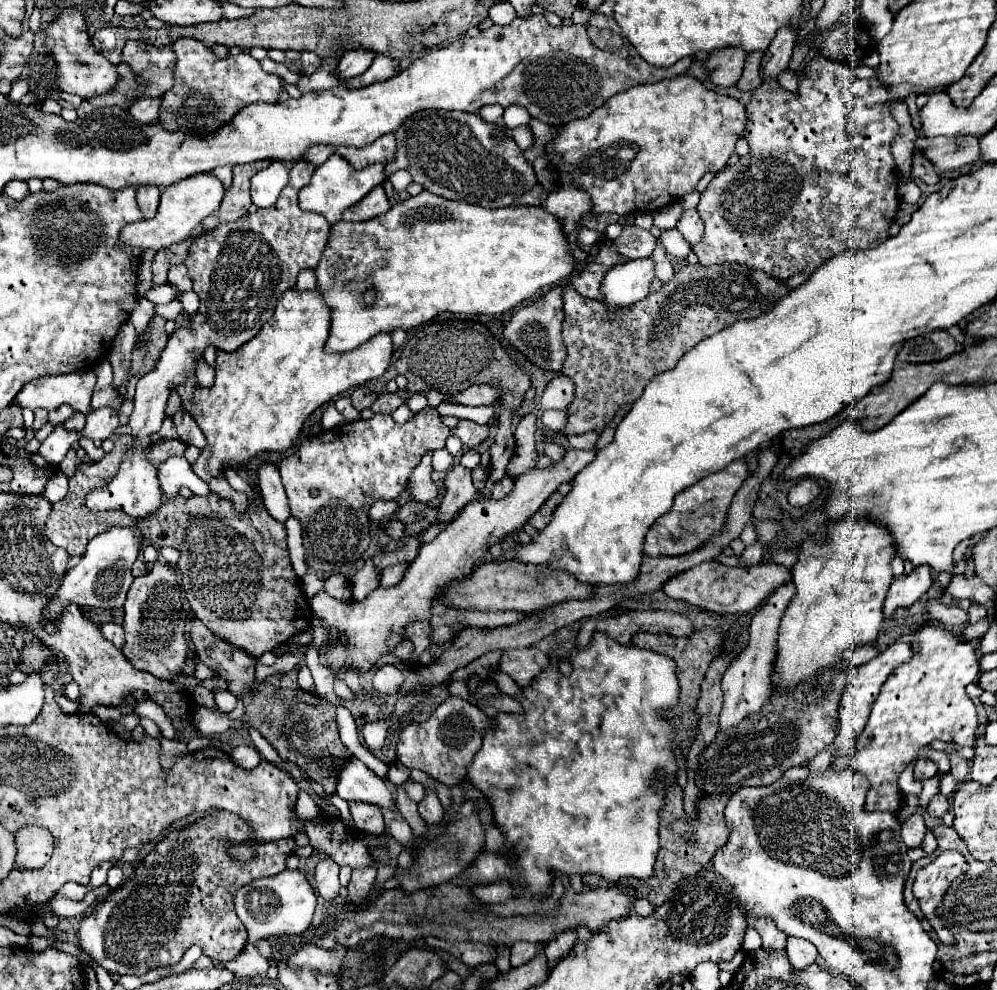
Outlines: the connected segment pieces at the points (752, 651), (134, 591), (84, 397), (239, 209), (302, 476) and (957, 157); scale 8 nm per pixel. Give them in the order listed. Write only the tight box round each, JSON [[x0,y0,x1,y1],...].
[[719,584,795,732],[123,562,189,680],[11,370,95,414],[203,160,269,230],[279,406,489,574],[915,136,981,170]]

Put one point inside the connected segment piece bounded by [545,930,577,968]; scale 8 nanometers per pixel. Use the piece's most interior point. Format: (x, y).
(562, 945)

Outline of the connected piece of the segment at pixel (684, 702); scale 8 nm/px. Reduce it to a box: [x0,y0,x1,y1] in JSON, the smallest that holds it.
[633,630,723,718]

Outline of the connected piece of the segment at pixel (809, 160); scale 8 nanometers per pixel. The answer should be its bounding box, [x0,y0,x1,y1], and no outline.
[693,56,899,280]

